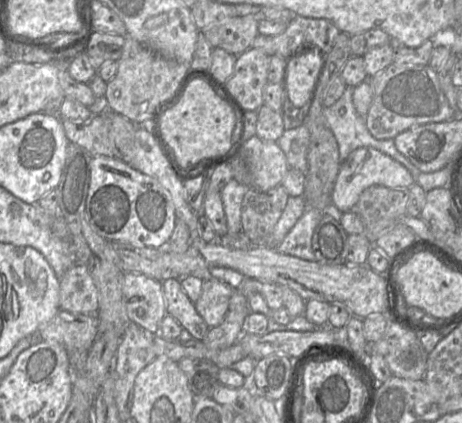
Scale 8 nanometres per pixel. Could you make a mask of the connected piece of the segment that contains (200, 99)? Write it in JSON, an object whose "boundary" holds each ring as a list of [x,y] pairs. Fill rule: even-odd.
{"boundary":[[[195,79],[187,87],[182,99],[160,118],[161,135],[171,148],[181,167],[192,168],[212,156],[229,155],[237,146],[232,144],[238,109],[214,86],[205,80]]]}

